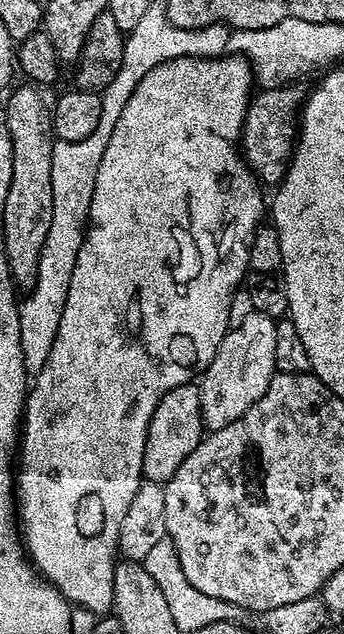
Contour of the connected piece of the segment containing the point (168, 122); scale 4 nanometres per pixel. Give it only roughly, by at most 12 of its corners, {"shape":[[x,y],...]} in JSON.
{"shape":[[169,58],[96,168],[16,514],[105,615],[162,395],[268,210],[254,71]]}

